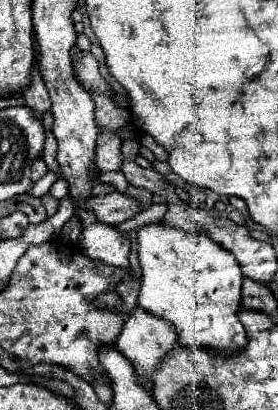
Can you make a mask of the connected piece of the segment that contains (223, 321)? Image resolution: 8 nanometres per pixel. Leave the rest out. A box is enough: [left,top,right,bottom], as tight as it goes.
[138,224,246,354]

